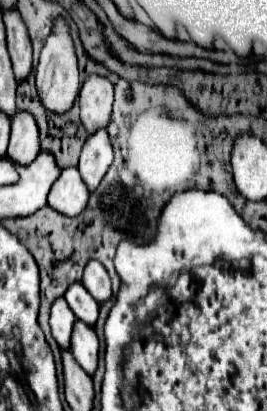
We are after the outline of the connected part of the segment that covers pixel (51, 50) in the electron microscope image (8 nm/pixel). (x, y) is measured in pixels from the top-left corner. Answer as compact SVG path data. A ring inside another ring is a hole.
M57 16L53 20L53 30L41 50L41 58L37 66L37 92L43 106L51 112L65 112L67 108L71 108L73 100L79 94L81 82L79 84L69 84L69 82L77 82L77 80L79 80L79 68L77 68L77 54L75 54L75 44L71 38L71 28L63 16Z

